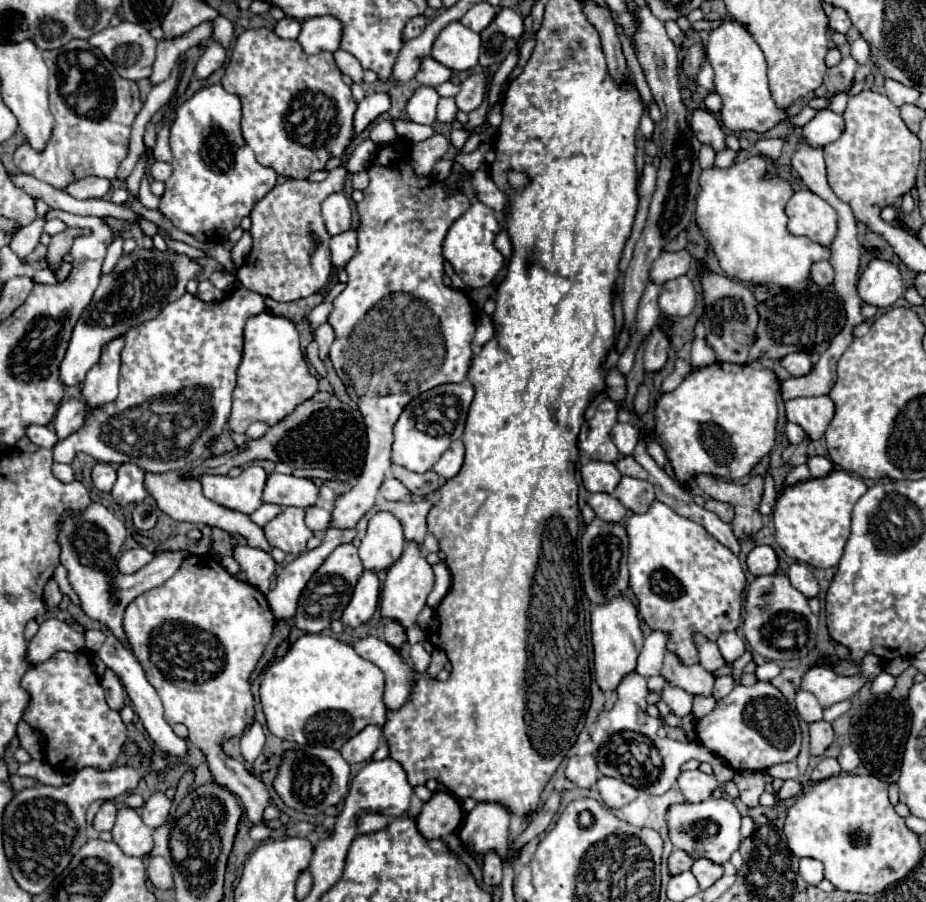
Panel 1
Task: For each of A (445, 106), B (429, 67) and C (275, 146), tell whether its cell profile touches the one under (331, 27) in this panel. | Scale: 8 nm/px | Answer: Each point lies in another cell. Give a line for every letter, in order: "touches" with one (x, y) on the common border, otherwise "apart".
A: apart
B: apart
C: touches (311, 53)

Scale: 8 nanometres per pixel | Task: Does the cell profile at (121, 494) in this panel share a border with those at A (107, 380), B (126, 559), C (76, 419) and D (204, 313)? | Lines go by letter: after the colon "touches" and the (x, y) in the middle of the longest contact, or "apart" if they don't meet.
A: apart
B: apart
C: apart
D: touches (132, 463)

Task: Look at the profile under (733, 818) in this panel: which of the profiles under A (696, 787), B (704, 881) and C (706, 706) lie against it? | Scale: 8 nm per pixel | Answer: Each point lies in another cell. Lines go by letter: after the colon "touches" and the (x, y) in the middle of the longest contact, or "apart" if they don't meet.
A: touches (699, 801)
B: touches (709, 860)
C: apart

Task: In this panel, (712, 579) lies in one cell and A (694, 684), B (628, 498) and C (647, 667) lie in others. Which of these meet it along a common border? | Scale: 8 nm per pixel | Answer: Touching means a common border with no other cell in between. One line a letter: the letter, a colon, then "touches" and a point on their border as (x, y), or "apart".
A: touches (680, 658)
B: touches (643, 511)
C: touches (666, 633)

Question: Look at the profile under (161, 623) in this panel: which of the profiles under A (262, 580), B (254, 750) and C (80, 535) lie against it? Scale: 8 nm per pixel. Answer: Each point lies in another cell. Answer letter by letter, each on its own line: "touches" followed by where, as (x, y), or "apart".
A: touches (256, 587)
B: touches (245, 728)
C: touches (142, 593)

